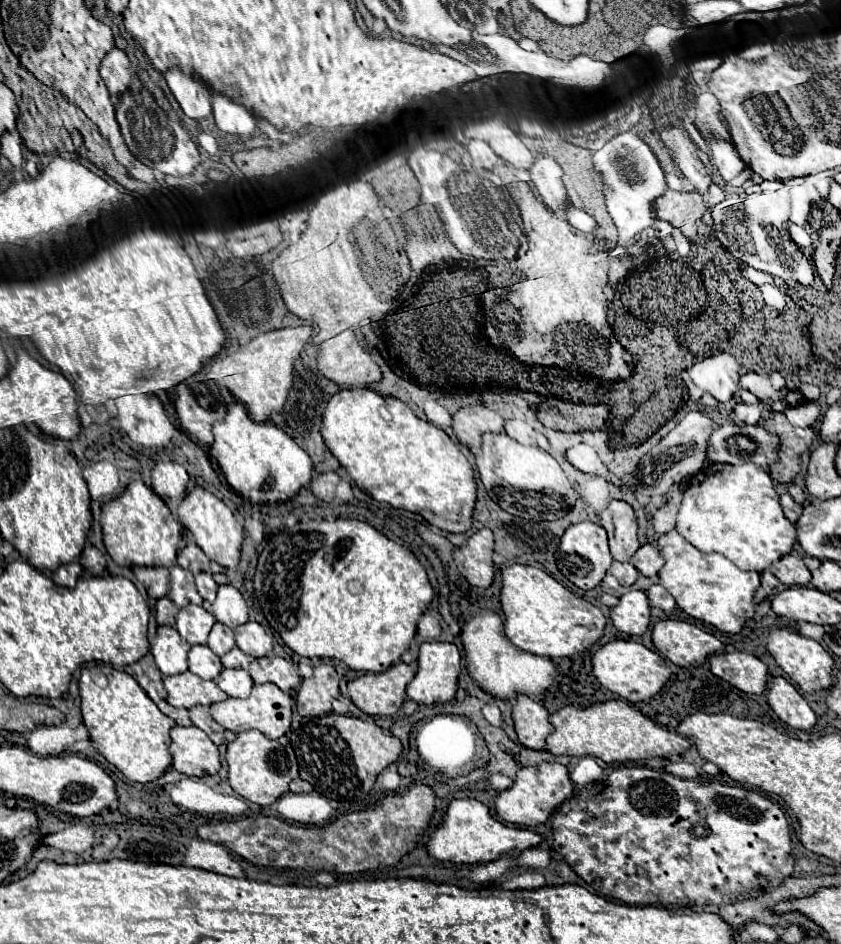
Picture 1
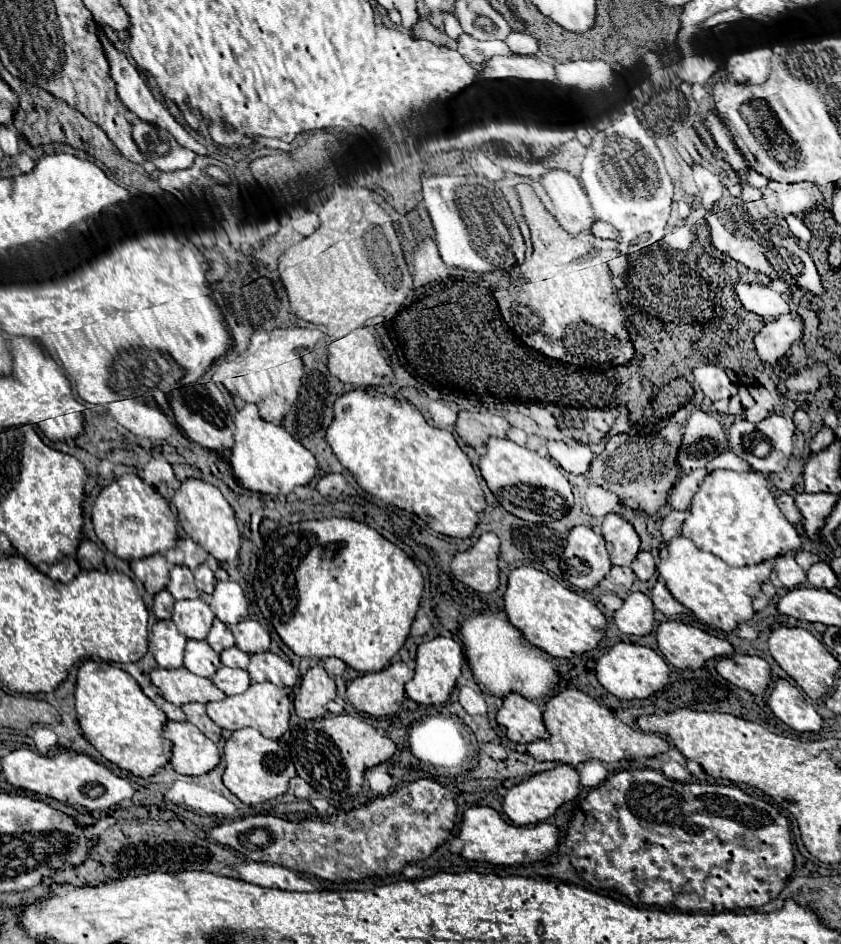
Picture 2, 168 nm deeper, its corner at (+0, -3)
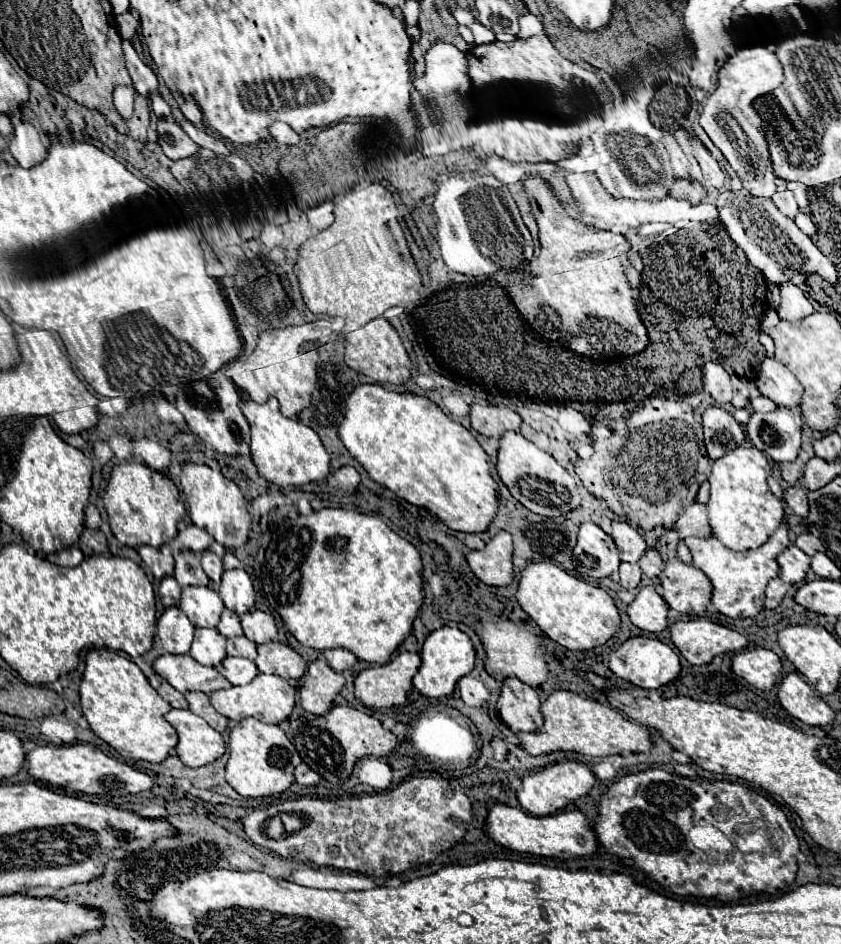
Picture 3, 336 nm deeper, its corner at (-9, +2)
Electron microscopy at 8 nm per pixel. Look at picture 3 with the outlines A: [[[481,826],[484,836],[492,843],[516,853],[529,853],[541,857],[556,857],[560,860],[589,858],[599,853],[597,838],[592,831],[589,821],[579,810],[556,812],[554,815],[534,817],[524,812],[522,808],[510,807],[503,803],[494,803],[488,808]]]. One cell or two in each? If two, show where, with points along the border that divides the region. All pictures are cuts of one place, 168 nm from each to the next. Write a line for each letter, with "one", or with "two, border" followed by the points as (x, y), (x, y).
A: one

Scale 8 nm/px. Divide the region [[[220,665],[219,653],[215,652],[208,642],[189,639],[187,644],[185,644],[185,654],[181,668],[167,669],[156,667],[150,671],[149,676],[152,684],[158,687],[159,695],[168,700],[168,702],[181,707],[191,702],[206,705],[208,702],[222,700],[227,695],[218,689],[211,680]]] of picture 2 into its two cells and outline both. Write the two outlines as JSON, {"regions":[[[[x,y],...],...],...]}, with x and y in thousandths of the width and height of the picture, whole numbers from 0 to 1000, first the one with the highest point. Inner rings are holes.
{"regions":[[[[225,677],[220,682],[218,704],[225,712],[243,718],[252,718],[263,700],[260,692],[256,691],[244,678]]],[[[185,707],[178,711],[178,720],[188,728],[189,736],[209,748],[227,744],[247,746],[264,742],[270,735],[259,730],[251,718],[243,718],[215,708],[199,709]]]]}

